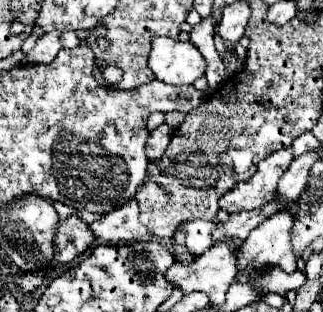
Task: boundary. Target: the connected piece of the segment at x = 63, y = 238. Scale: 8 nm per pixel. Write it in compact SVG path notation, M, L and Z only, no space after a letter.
M69 216L65 220L59 220L59 230L53 240L55 258L49 268L69 264L75 256L83 254L93 242L95 242L95 236L89 230L89 224L83 222L79 216Z

